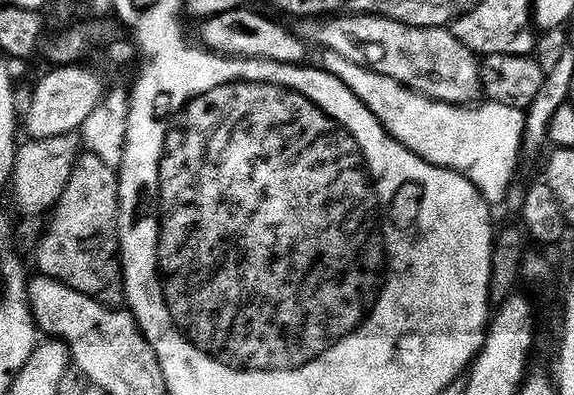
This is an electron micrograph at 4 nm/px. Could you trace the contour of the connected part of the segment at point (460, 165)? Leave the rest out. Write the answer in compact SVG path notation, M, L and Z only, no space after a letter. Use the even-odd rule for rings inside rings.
M332 49L327 50L320 67L344 85L348 85L354 96L382 122L384 130L400 145L407 147L412 154L420 156L433 167L447 167L449 171L464 176L486 198L487 203L497 205L507 202L510 189L516 183L514 174L518 171L518 158L523 158L524 155L522 139L526 136L526 116L523 112L489 101L481 105L438 103L434 99L418 95L415 91L409 91L404 85L392 81L392 77L384 77L360 65L352 65L352 61L344 61L344 57L340 57L340 53Z

